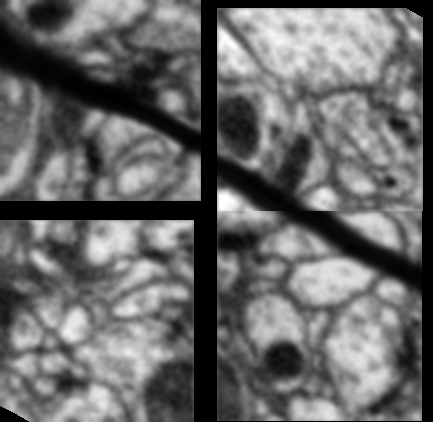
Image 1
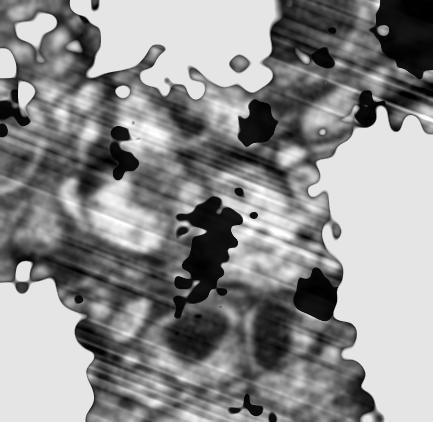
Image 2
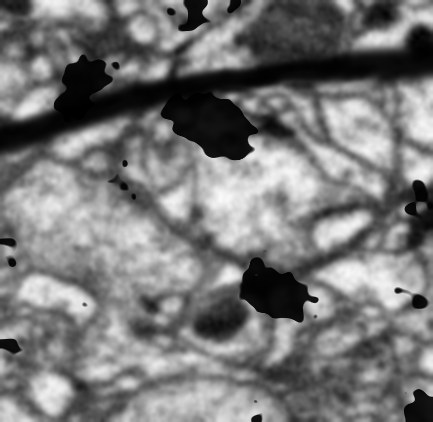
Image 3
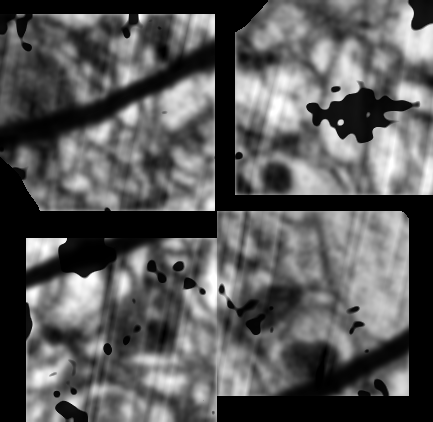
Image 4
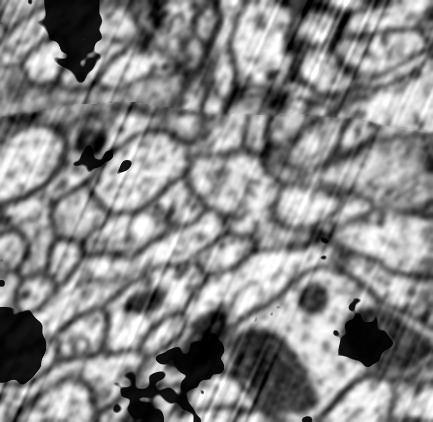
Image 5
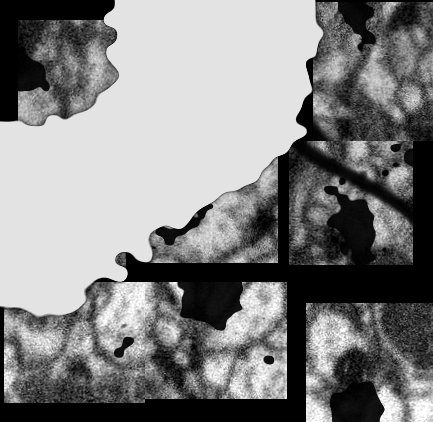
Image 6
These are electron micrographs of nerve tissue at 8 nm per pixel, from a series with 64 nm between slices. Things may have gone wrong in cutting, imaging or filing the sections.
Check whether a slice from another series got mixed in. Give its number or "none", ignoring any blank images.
5

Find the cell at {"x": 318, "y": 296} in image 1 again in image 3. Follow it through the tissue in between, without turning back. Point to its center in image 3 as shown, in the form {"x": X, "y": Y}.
{"x": 357, "y": 125}

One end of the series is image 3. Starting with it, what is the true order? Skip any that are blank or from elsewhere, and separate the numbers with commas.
3, 6, 1, 4, 2

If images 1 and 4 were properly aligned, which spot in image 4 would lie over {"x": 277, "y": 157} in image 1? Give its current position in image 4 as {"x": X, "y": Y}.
{"x": 279, "y": 324}

